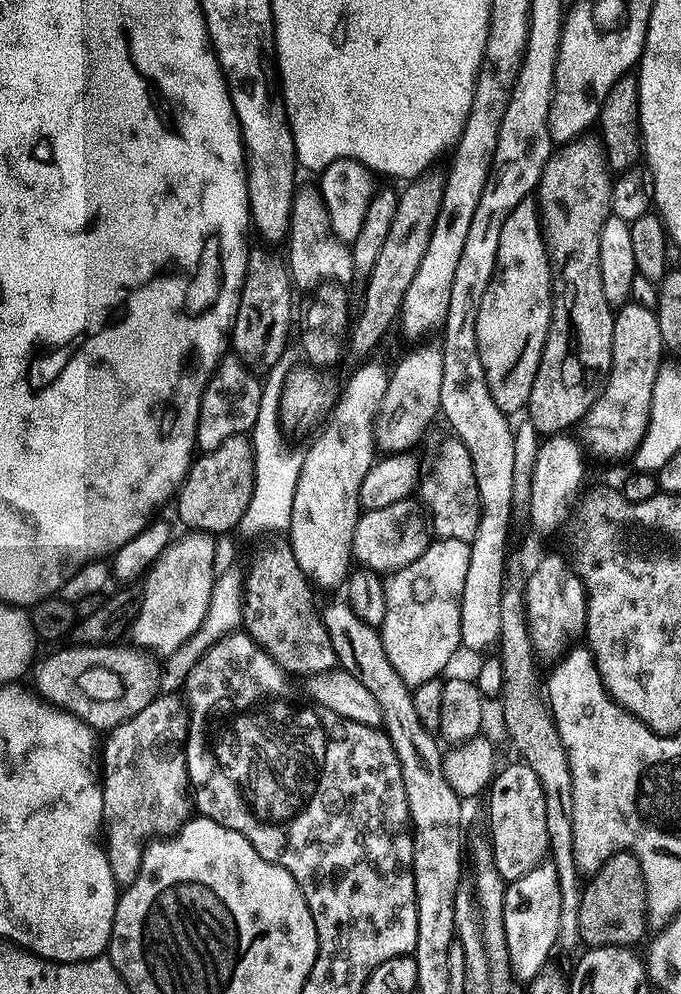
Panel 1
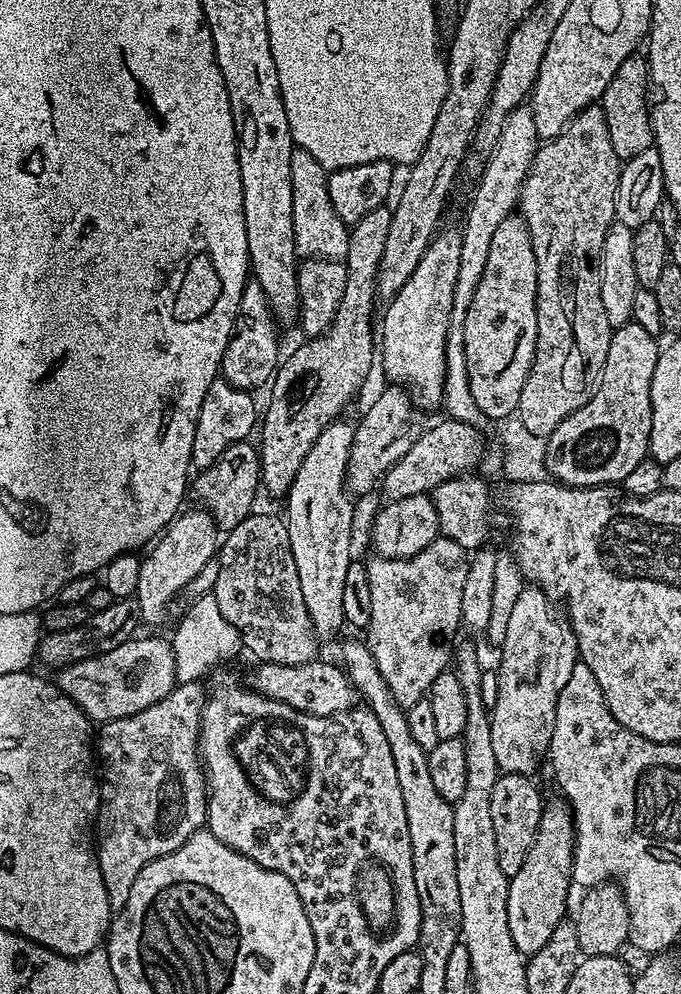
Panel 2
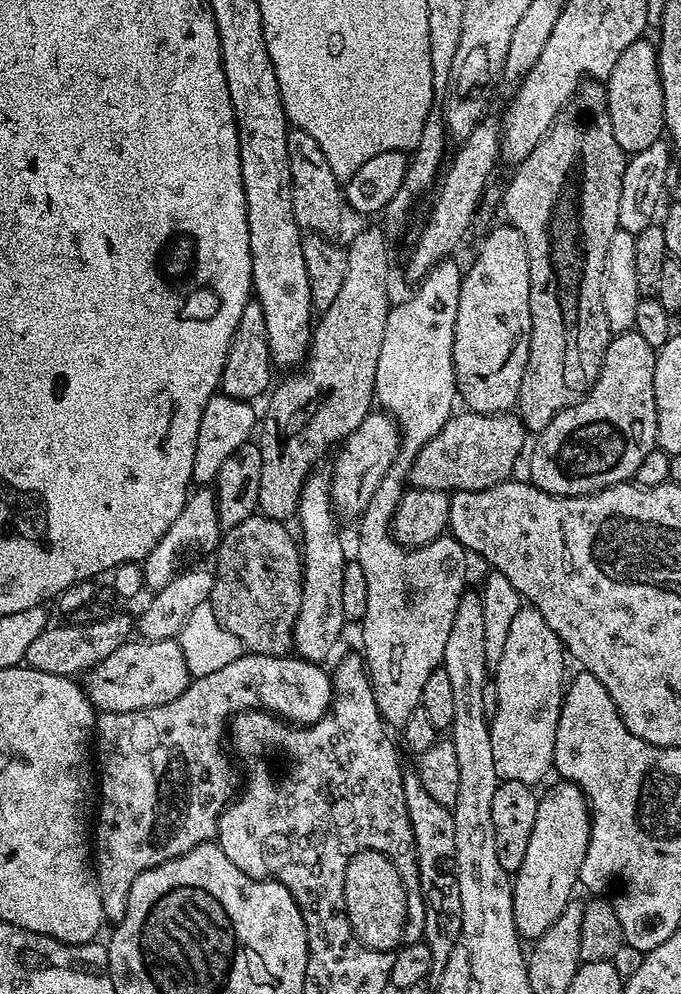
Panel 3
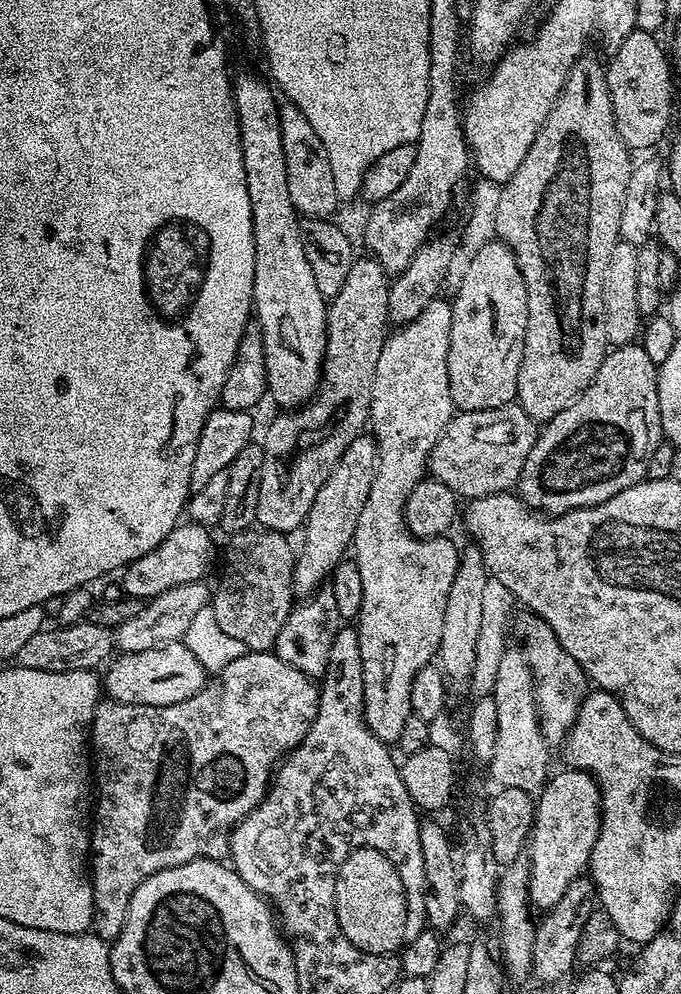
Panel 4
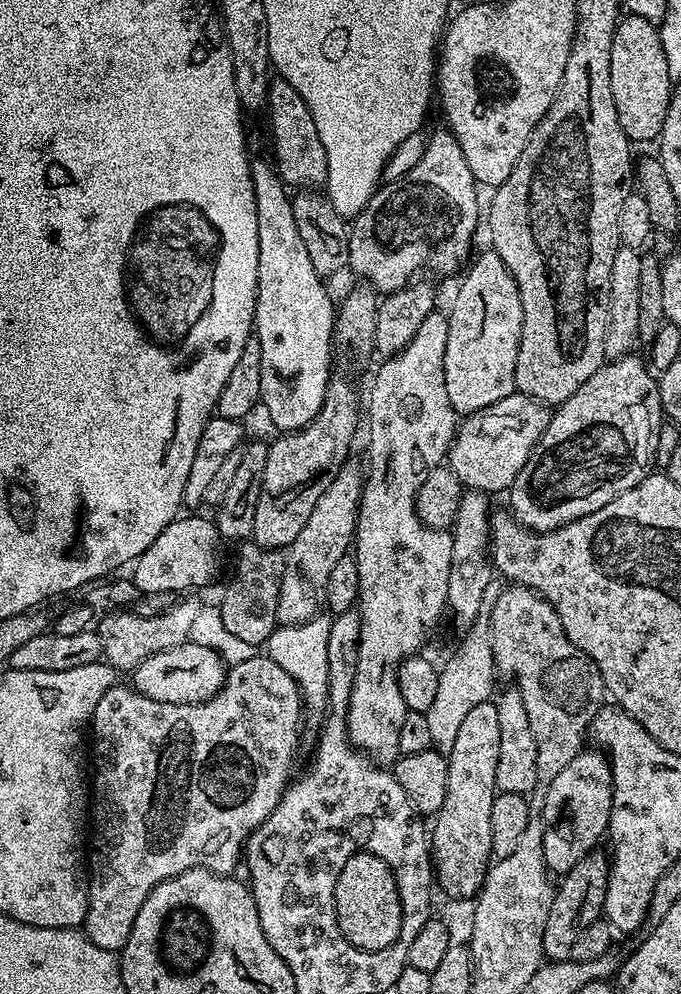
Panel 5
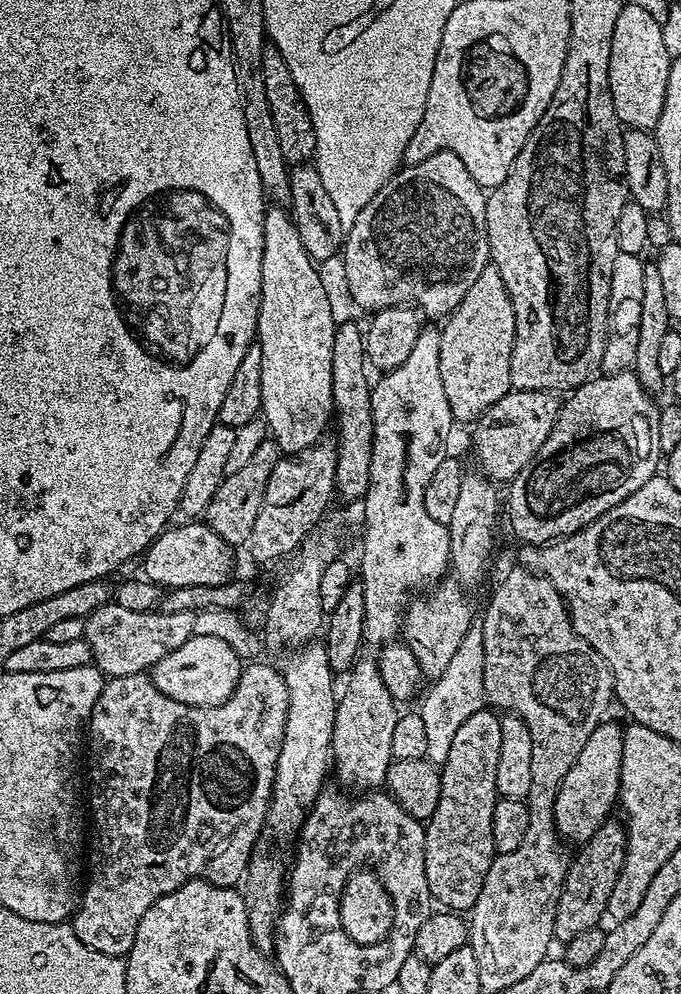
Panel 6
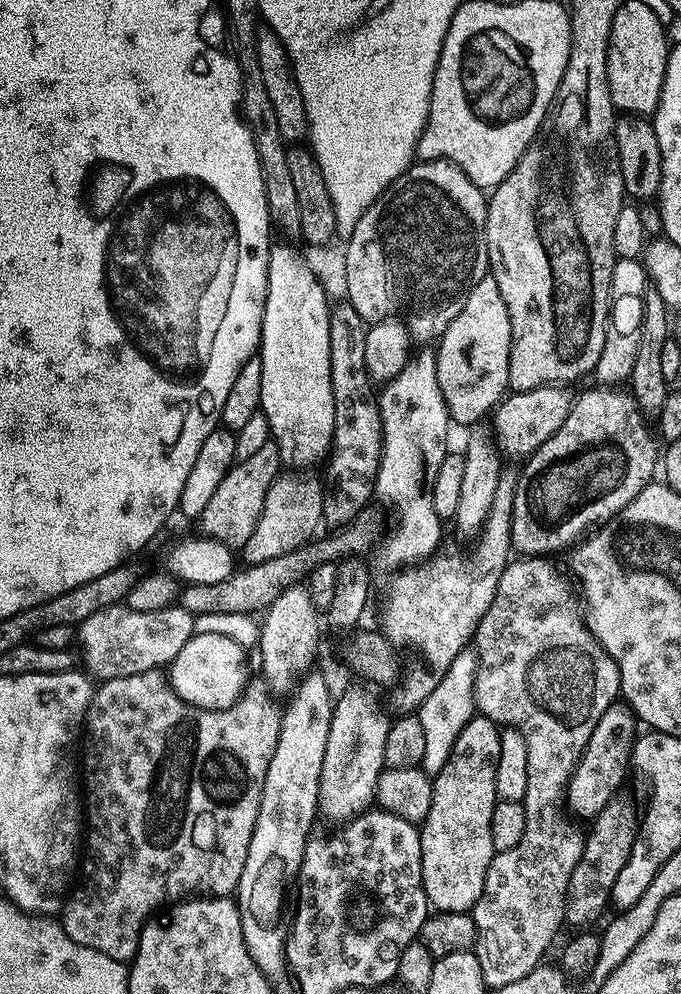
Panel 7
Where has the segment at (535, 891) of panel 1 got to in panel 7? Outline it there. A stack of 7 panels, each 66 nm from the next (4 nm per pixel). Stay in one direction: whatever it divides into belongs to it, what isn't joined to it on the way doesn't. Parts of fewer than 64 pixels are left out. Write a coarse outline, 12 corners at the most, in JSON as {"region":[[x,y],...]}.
{"region":[[611,704],[598,718],[567,803],[594,818],[633,763],[636,713]]}

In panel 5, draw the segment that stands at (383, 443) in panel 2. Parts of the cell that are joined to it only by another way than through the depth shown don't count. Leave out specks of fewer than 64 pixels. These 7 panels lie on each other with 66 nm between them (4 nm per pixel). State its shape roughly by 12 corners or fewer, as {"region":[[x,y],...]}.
{"region":[[345,462],[288,545],[277,621],[324,604],[349,555],[365,473]]}

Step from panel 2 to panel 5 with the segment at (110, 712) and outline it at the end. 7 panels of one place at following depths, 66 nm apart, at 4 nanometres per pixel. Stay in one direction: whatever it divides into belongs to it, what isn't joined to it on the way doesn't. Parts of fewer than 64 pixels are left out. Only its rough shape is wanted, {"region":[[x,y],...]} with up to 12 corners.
{"region":[[185,642],[131,669],[154,702],[201,704],[222,687],[225,662]]}

